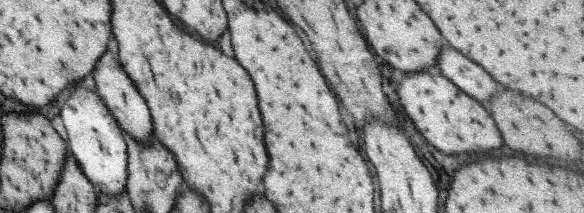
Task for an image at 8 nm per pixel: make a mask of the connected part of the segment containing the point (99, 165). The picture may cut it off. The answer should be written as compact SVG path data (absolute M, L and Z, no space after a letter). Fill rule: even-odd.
M82 85L74 87L74 93L62 107L60 119L66 125L68 134L67 145L69 153L81 167L84 176L88 177L90 183L96 188L98 197L100 194L121 195L126 190L126 180L128 180L128 156L127 143L124 139L123 131L119 128L118 122L110 115L102 99L90 91L84 89Z

